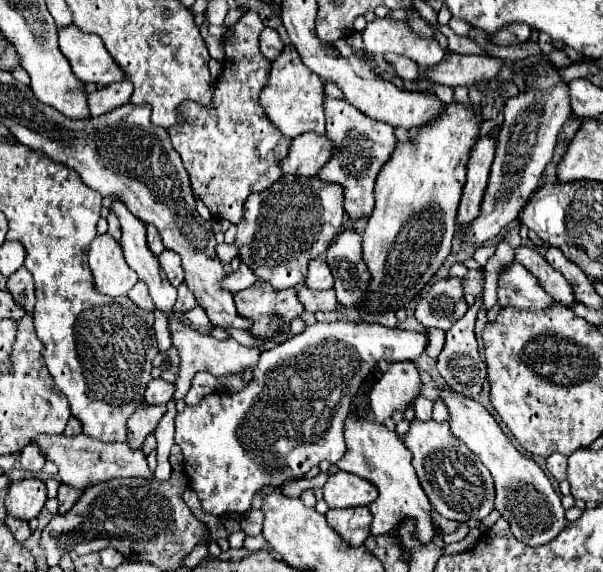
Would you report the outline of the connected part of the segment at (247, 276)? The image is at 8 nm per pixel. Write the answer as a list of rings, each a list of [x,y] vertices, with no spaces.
[[[240,263],[240,269],[234,271],[234,273],[228,273],[228,275],[222,279],[220,285],[222,285],[222,289],[226,289],[226,291],[230,291],[230,293],[236,293],[236,291],[242,291],[242,289],[254,285],[256,279],[258,279],[258,277],[248,269],[248,265]]]

